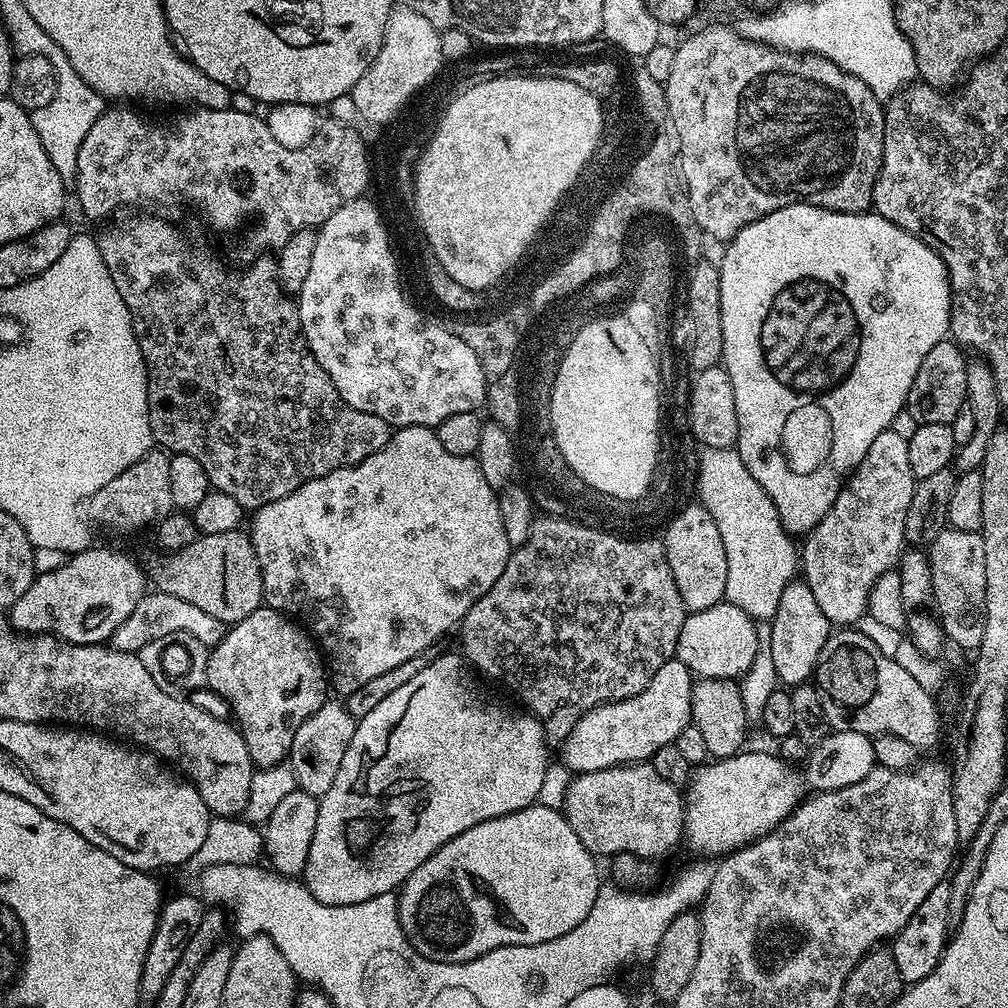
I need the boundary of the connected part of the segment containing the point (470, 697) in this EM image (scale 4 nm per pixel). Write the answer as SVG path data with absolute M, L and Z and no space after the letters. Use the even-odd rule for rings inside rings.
M448 652L445 656L433 655L428 664L418 670L418 674L410 678L410 682L406 682L406 686L398 686L398 690L394 690L394 694L386 694L386 698L382 698L382 702L378 702L378 706L374 706L370 714L359 717L354 738L350 746L346 746L346 754L342 754L338 774L334 774L334 786L330 786L330 790L326 790L326 794L319 797L318 826L314 826L314 842L310 842L310 854L306 858L302 873L302 883L308 887L310 894L314 894L314 898L318 898L318 902L330 906L350 906L366 902L370 898L378 898L378 894L395 893L404 885L406 878L410 878L410 874L414 874L414 870L418 870L418 866L422 866L422 862L426 862L430 854L446 846L450 838L458 838L458 834L470 830L470 826L478 826L478 822L514 814L539 801L542 777L550 763L550 744L544 738L544 727L527 710L519 707L503 708L502 705L487 700L483 690L476 685L477 677L470 671L463 655L453 652Z

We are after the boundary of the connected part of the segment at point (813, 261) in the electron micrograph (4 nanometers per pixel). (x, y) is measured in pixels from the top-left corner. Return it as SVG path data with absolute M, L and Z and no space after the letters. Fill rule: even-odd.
M791 204L782 210L774 210L770 214L766 214L760 220L750 222L732 240L727 241L725 258L722 259L719 269L720 285L722 286L722 350L724 351L722 366L730 374L730 382L734 386L734 406L738 410L736 448L742 462L745 463L746 469L754 476L758 485L762 486L766 494L771 496L773 504L777 508L778 518L784 522L785 532L792 538L800 538L805 535L806 530L818 526L819 520L828 513L830 506L834 506L834 502L838 498L841 488L845 487L848 477L860 465L862 458L866 458L866 450L870 450L874 438L878 438L878 434L891 429L895 415L906 408L910 386L914 386L914 374L918 374L918 366L922 366L922 358L926 358L926 354L930 354L931 348L938 342L945 340L949 335L948 323L950 322L952 291L948 285L948 271L942 262L942 258L925 240L919 240L913 232L907 232L898 226L894 226L894 222L882 218L875 210L867 212L835 212L829 208L819 208L813 204ZM790 520L796 520L797 526L793 526Z

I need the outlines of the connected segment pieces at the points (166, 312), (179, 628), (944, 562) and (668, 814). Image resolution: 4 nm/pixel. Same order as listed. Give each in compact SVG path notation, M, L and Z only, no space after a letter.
M132 216L121 224L112 224L104 233L96 236L96 244L114 286L118 286L118 294L122 294L122 302L126 302L130 310L132 329L140 340L142 358L148 371L148 417L153 441L169 453L181 452L190 454L190 458L198 458L198 462L204 464L209 485L215 491L230 494L241 509L255 510L278 498L286 498L286 494L308 480L325 476L339 468L351 468L353 464L370 458L370 454L378 454L378 450L386 446L394 431L392 425L369 412L354 410L354 406L347 404L338 394L330 374L322 370L322 366L308 349L300 332L300 309L297 301L285 292L280 279L276 277L276 262L271 255L261 255L264 257L254 261L245 272L228 276L218 257L195 248L170 221L163 220L160 216Z
M152 590L140 599L138 606L134 606L130 618L126 618L126 622L122 622L118 630L114 630L110 644L123 652L139 653L148 643L155 640L167 641L178 632L177 634L193 636L204 645L211 646L223 638L225 631L226 626L222 621L206 614L206 610L200 609L199 606L186 602L186 598L174 598L174 594Z
M945 527L927 549L928 565L932 571L932 598L940 626L951 643L953 640L958 647L969 650L980 647L982 630L986 630L986 550L983 541L979 532Z
M651 763L621 764L619 768L594 770L573 775L570 786L566 790L562 809L566 822L570 822L570 830L578 834L578 842L586 846L597 858L603 856L619 857L621 854L638 856L648 862L651 856L664 856L684 836L684 806L686 800L677 785L666 782L666 778L658 775Z

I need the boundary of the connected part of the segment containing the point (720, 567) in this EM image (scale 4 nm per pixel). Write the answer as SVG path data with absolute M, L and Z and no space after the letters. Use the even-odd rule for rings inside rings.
M700 502L690 503L685 503L669 519L662 532L662 543L666 550L666 562L670 562L670 574L674 574L674 586L678 586L678 594L682 594L685 609L697 612L710 610L710 606L725 599L727 562L726 549L714 518Z

